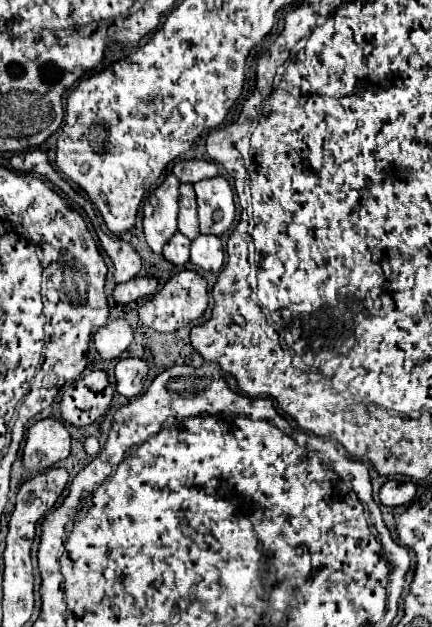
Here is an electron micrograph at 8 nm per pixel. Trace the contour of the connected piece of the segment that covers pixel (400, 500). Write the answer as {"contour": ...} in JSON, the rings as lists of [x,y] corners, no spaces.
{"contour":[[[388,481],[382,485],[380,489],[380,501],[382,505],[388,505],[388,507],[398,507],[398,505],[406,505],[414,499],[416,495],[416,485],[406,481],[406,483],[400,483],[400,481]]]}

